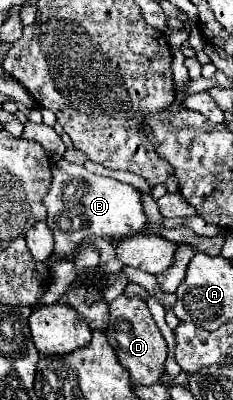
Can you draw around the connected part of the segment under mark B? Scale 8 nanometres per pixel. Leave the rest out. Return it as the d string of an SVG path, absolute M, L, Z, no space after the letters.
M58 160L52 166L52 184L48 196L44 196L46 222L54 234L54 252L68 256L76 244L82 244L88 236L100 238L124 238L138 232L148 220L142 212L140 192L114 178L96 176L84 166Z

